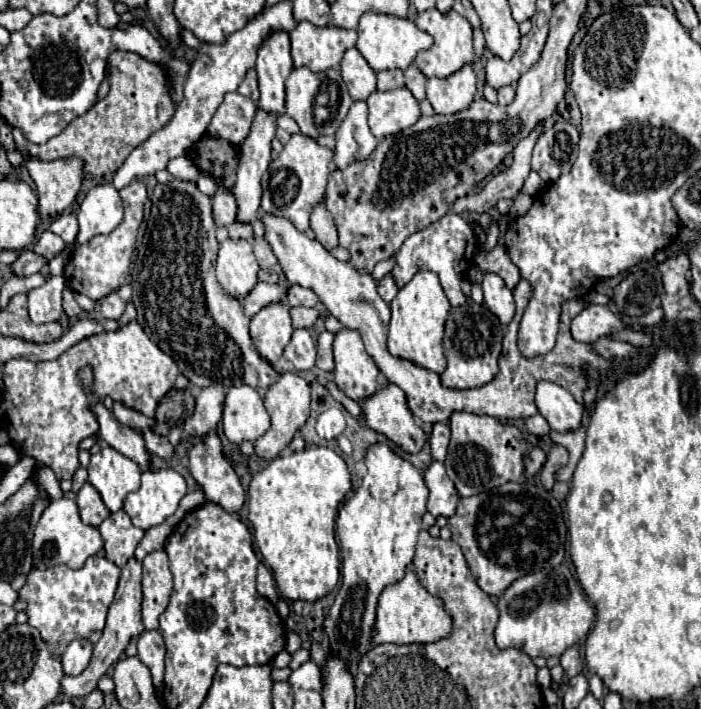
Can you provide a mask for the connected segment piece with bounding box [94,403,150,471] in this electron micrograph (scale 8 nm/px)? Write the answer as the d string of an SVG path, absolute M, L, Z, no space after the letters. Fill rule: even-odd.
M102 403L94 405L94 413L100 423L100 431L98 431L100 437L110 447L114 447L118 453L132 459L140 467L140 471L148 471L150 469L150 453L144 445L142 435L126 425L120 425Z

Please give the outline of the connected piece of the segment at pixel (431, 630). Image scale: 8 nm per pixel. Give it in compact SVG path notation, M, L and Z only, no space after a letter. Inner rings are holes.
M412 567L406 569L406 577L394 585L388 585L378 599L376 609L376 637L372 639L374 645L378 643L436 643L440 639L450 637L454 619L444 609L444 601L426 591L426 587L418 581Z

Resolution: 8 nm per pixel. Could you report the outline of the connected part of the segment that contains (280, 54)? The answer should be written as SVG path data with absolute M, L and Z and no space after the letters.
M284 31L272 33L258 49L256 73L260 81L258 109L280 117L286 109L286 79L292 73L290 37Z

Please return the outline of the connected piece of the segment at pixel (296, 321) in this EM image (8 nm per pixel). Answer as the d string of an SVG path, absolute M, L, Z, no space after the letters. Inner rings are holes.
M292 307L290 309L290 317L292 317L292 327L300 329L300 327L312 327L318 319L318 311L316 309L308 309L308 307Z

